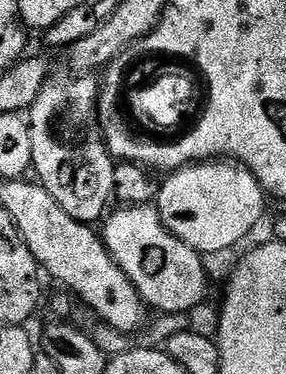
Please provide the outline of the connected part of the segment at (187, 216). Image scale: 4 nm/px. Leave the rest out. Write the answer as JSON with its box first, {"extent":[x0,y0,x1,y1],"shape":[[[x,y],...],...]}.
{"extent":[155,158,267,254],"shape":[[[214,158],[204,162],[189,164],[186,168],[170,171],[164,181],[160,181],[155,207],[161,215],[163,226],[175,238],[202,254],[225,252],[233,248],[257,223],[265,212],[267,193],[257,180],[257,175],[245,164],[232,158]]]}

